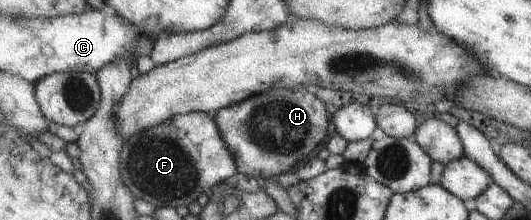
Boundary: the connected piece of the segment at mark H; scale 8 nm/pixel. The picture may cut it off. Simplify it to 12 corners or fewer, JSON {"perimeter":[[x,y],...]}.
{"perimeter":[[305,87],[214,114],[238,171],[292,172],[332,117]]}

